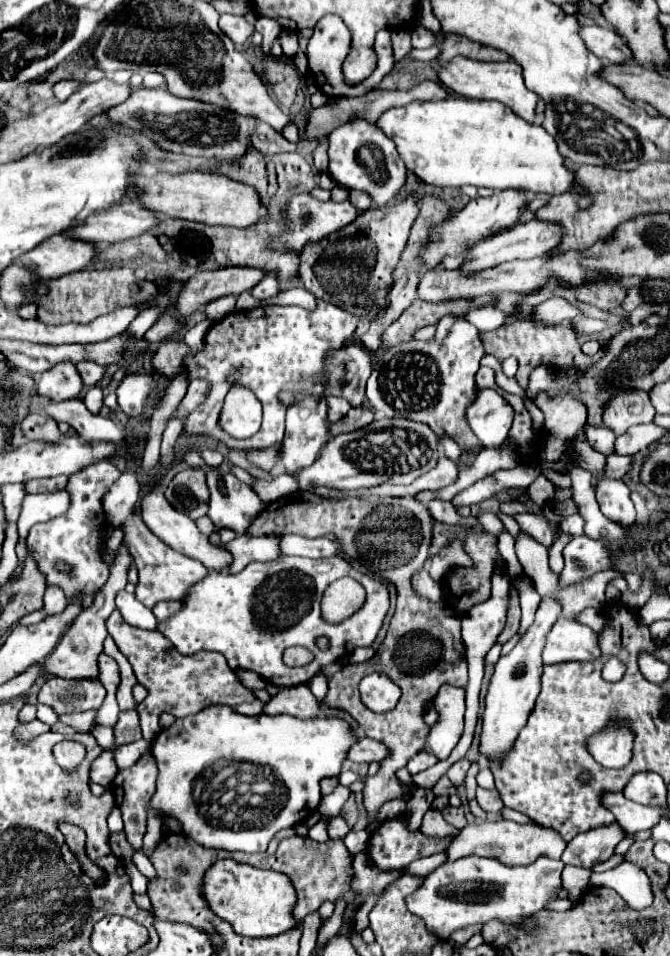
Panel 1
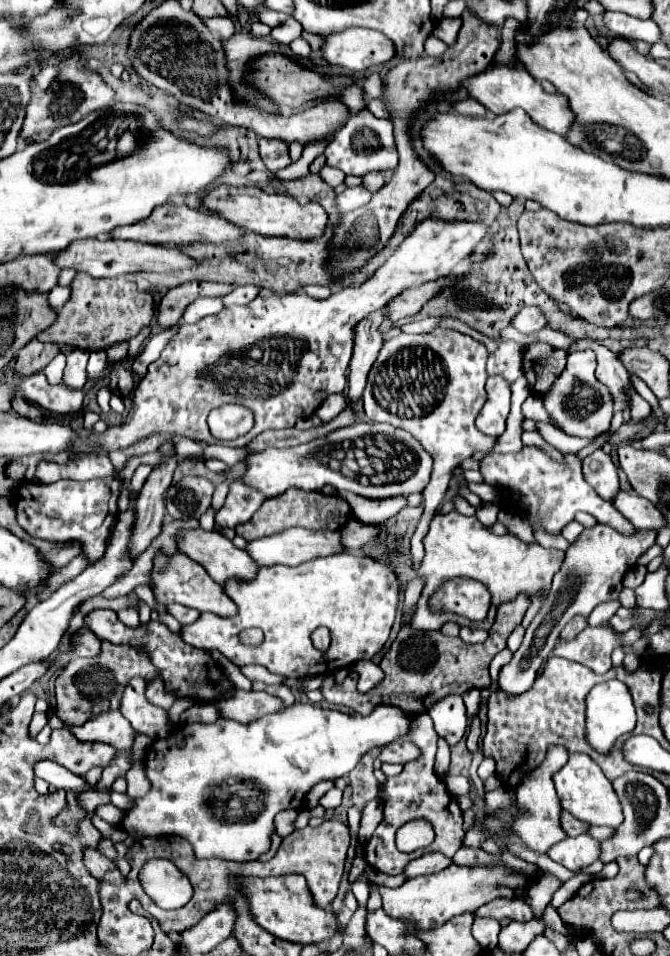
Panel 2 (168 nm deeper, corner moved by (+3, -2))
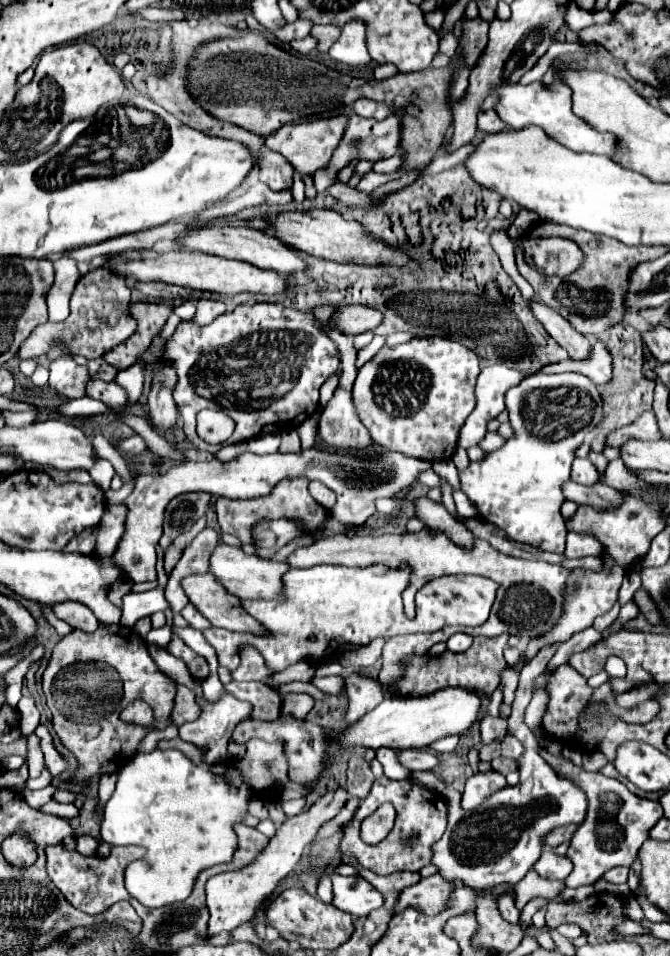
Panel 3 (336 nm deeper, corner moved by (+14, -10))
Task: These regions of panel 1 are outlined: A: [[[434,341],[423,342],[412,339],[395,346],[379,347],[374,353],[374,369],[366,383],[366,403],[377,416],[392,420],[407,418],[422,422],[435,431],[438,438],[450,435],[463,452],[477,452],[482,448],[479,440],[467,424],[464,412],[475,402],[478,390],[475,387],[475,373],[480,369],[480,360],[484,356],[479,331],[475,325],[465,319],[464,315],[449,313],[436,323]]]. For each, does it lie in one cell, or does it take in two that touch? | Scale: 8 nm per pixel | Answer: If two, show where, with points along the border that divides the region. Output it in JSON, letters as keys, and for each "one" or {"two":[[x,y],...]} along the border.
{"A":"one"}

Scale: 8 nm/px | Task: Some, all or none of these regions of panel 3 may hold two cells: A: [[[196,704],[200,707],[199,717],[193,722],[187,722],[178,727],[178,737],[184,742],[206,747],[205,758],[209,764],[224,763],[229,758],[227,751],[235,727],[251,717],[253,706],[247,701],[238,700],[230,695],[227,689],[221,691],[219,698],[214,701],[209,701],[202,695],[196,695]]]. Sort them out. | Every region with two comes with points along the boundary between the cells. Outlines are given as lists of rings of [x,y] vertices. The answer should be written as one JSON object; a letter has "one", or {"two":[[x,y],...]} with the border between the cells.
{"A":"one"}

